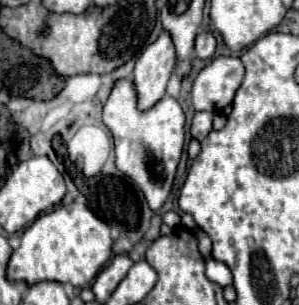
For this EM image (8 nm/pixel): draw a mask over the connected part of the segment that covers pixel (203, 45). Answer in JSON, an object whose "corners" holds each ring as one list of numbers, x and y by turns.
{"corners":[[202,32,202,34,196,38,194,50,196,50,196,56,198,56,200,60,210,60,212,54,214,54,214,50,216,50,216,40,214,40,212,32]]}

